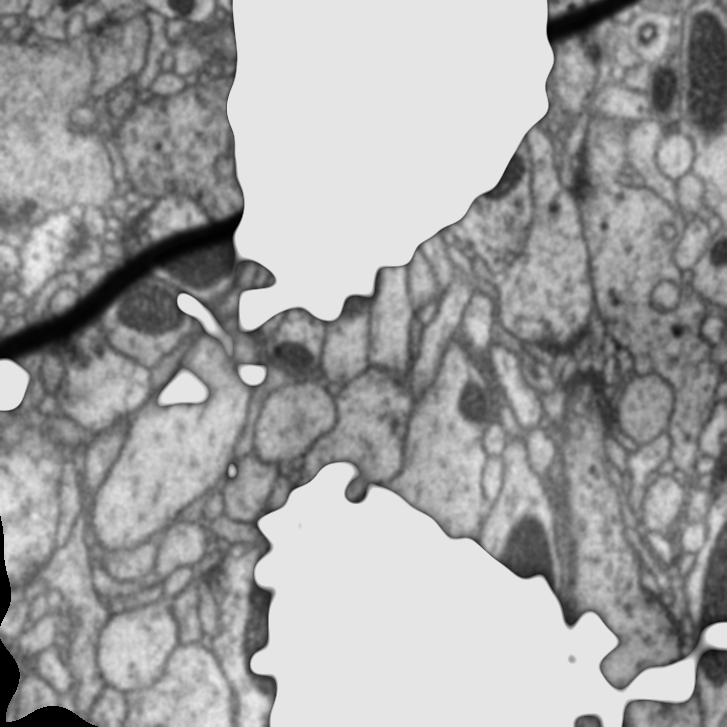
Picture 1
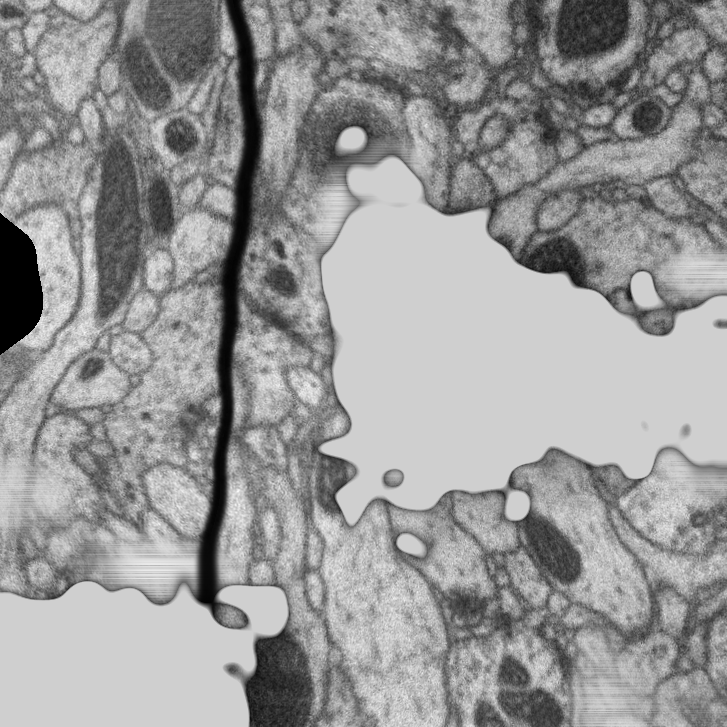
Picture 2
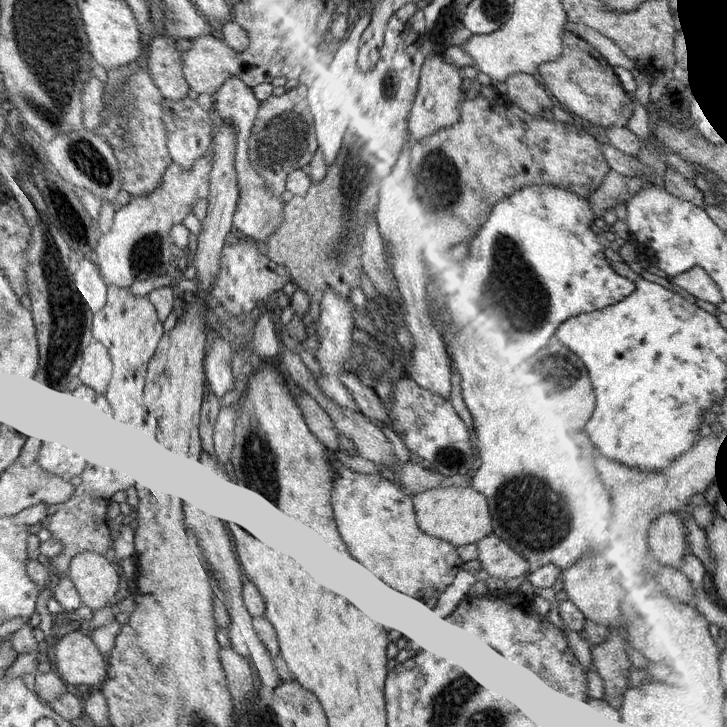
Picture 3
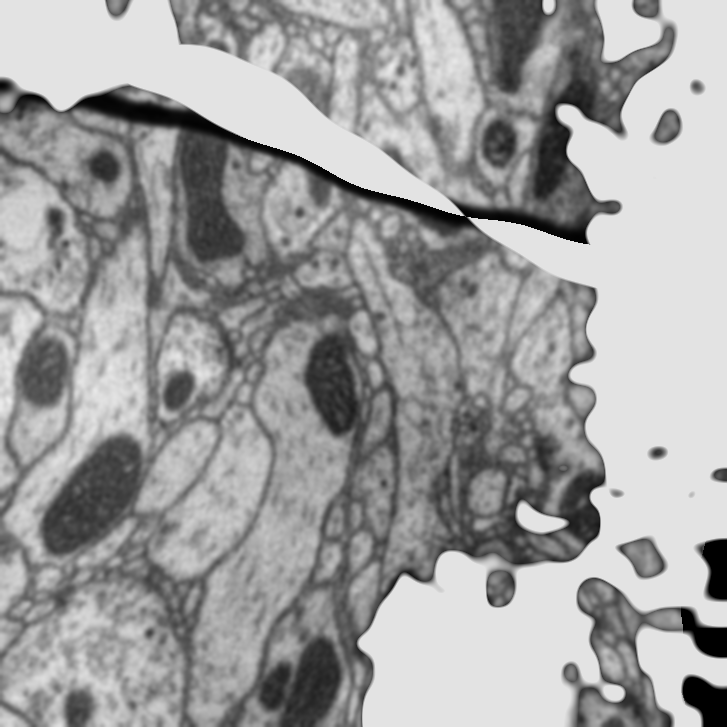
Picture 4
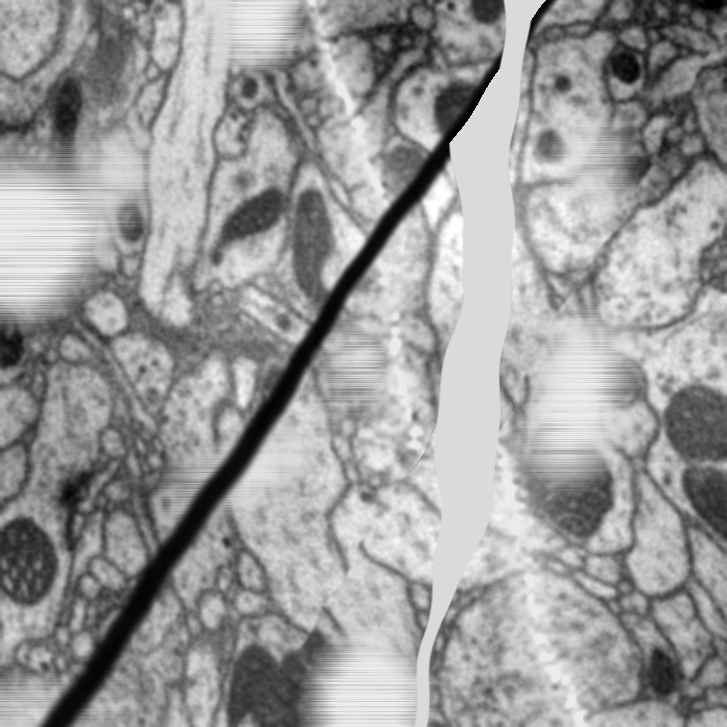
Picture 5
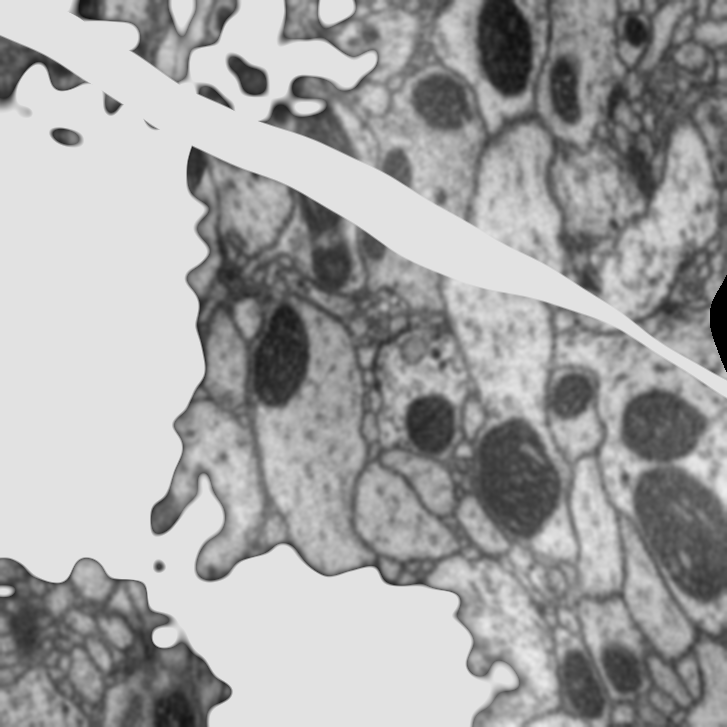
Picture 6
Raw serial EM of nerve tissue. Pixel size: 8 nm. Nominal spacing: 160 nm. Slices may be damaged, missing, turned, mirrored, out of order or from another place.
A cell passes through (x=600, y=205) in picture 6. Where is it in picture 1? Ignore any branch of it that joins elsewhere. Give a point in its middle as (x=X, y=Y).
(x=214, y=144)

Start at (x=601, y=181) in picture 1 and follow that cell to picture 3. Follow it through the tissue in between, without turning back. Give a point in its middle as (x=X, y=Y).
(x=128, y=337)

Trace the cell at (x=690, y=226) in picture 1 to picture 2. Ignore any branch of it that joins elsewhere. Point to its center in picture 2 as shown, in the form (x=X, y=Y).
(x=132, y=354)

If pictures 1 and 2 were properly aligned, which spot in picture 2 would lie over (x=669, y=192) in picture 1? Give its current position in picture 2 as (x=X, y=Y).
(x=151, y=298)

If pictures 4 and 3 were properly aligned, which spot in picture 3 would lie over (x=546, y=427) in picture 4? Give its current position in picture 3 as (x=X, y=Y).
(x=41, y=526)

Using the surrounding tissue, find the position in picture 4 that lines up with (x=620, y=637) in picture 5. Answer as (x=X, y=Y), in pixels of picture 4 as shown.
(x=21, y=644)

